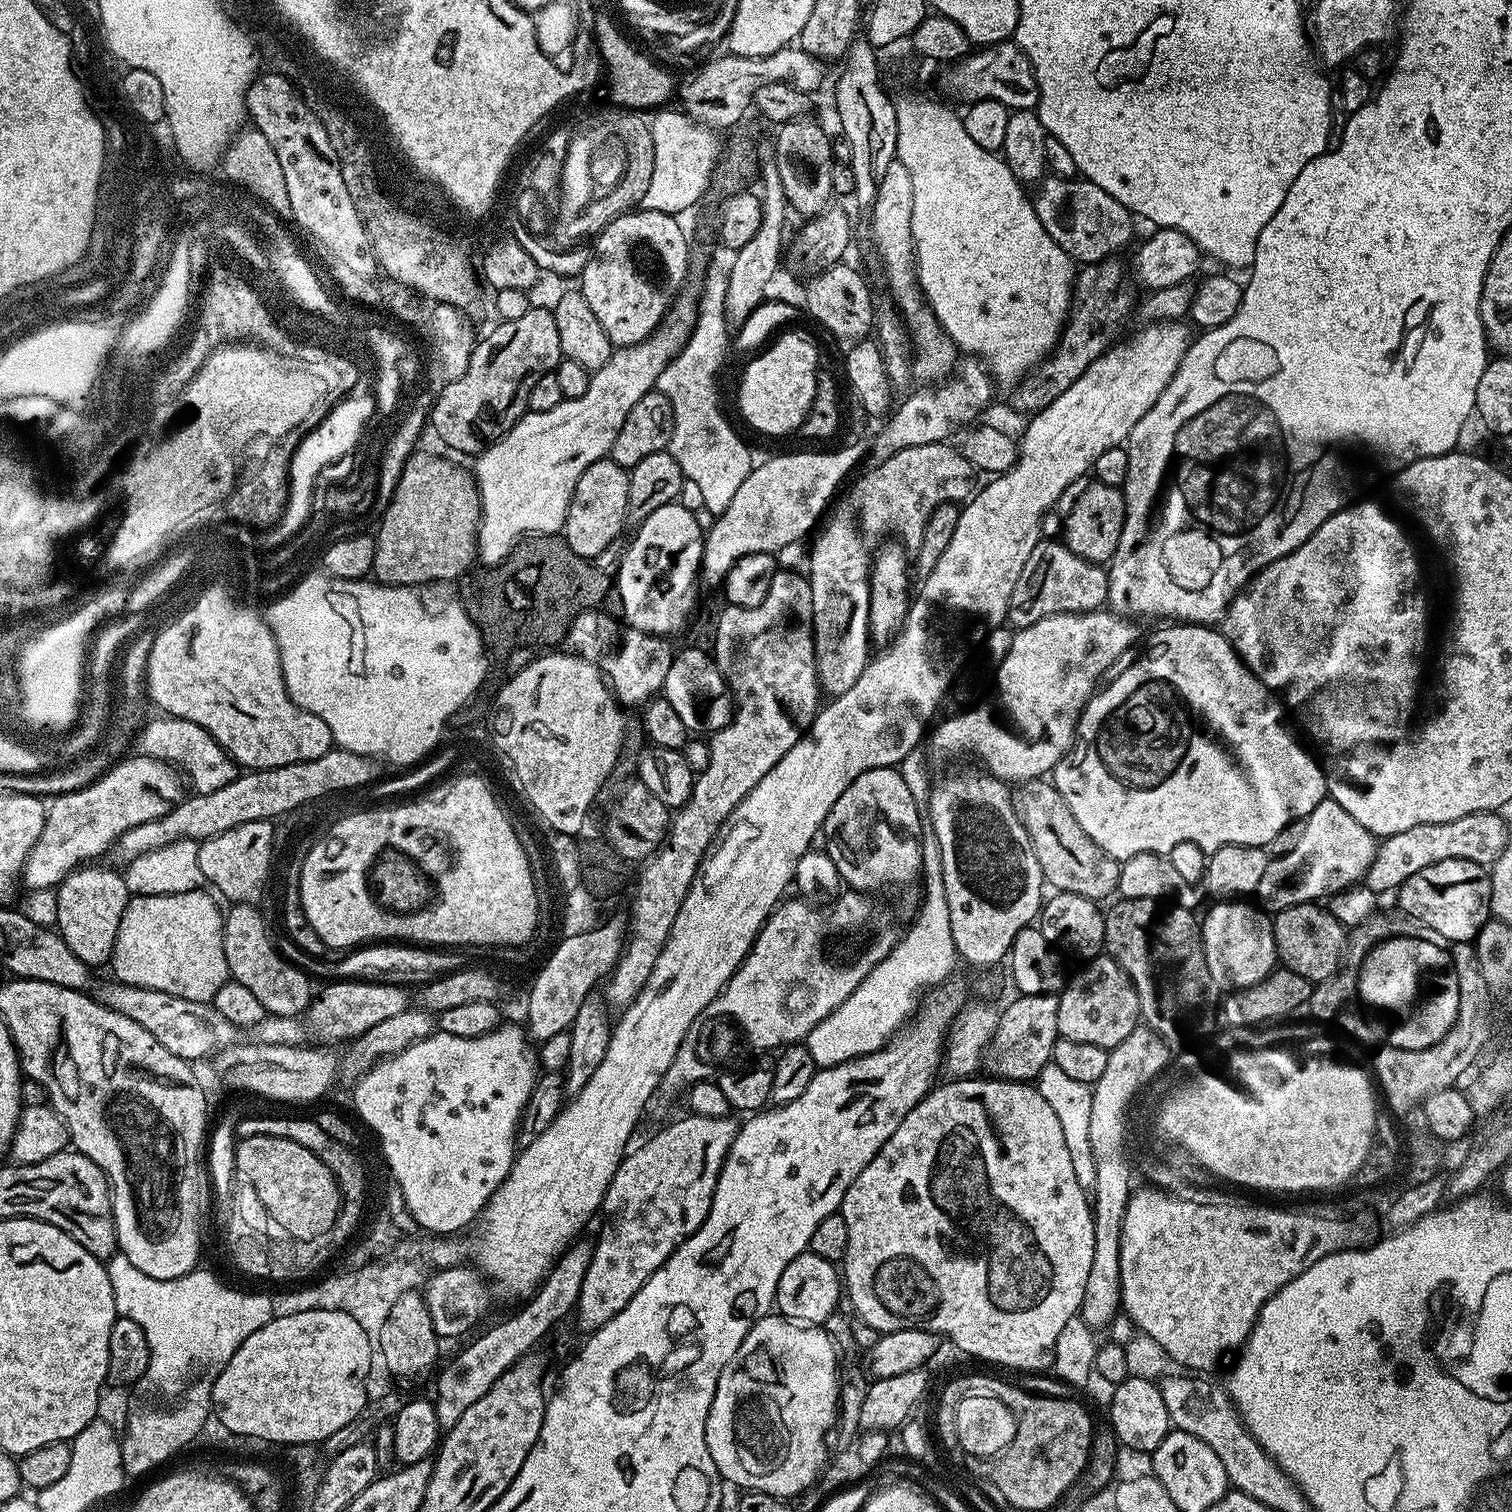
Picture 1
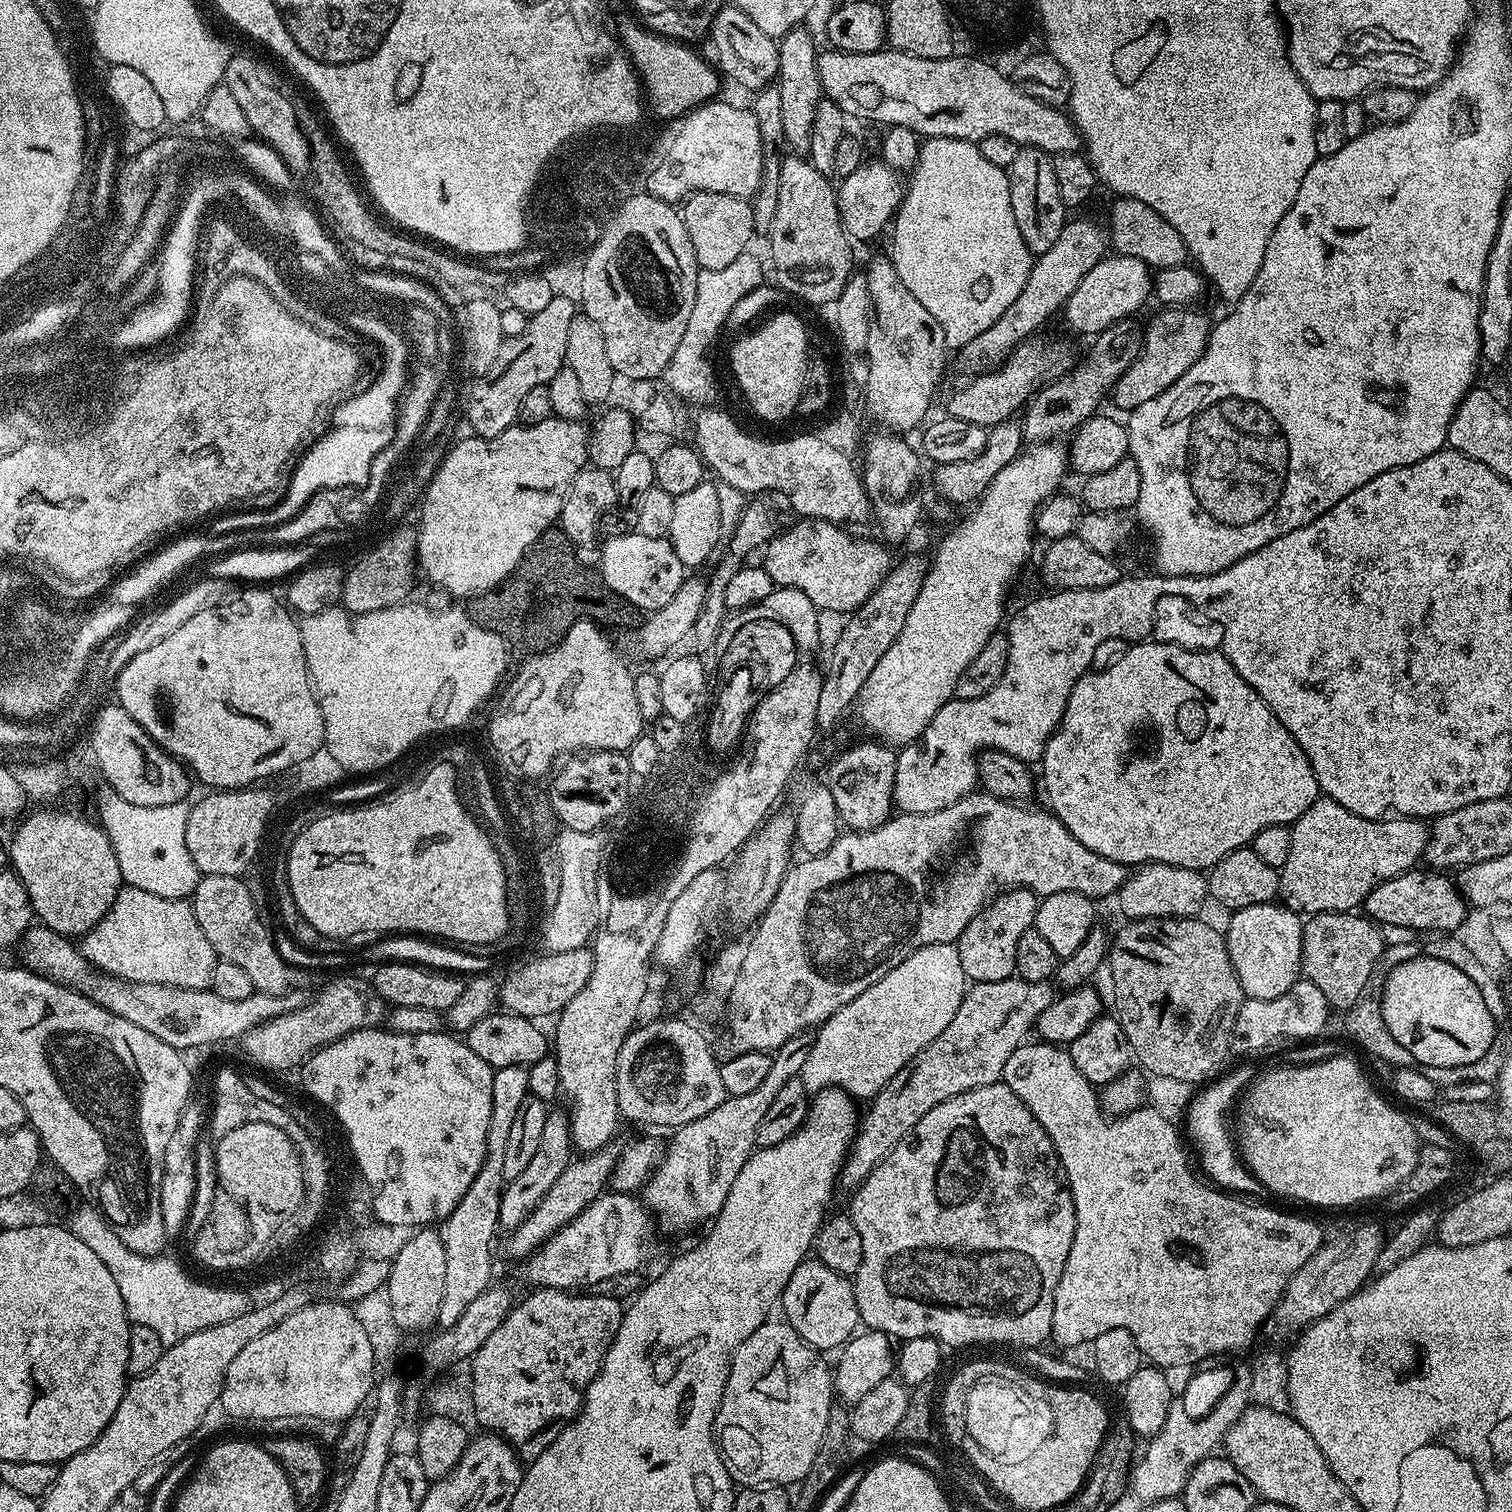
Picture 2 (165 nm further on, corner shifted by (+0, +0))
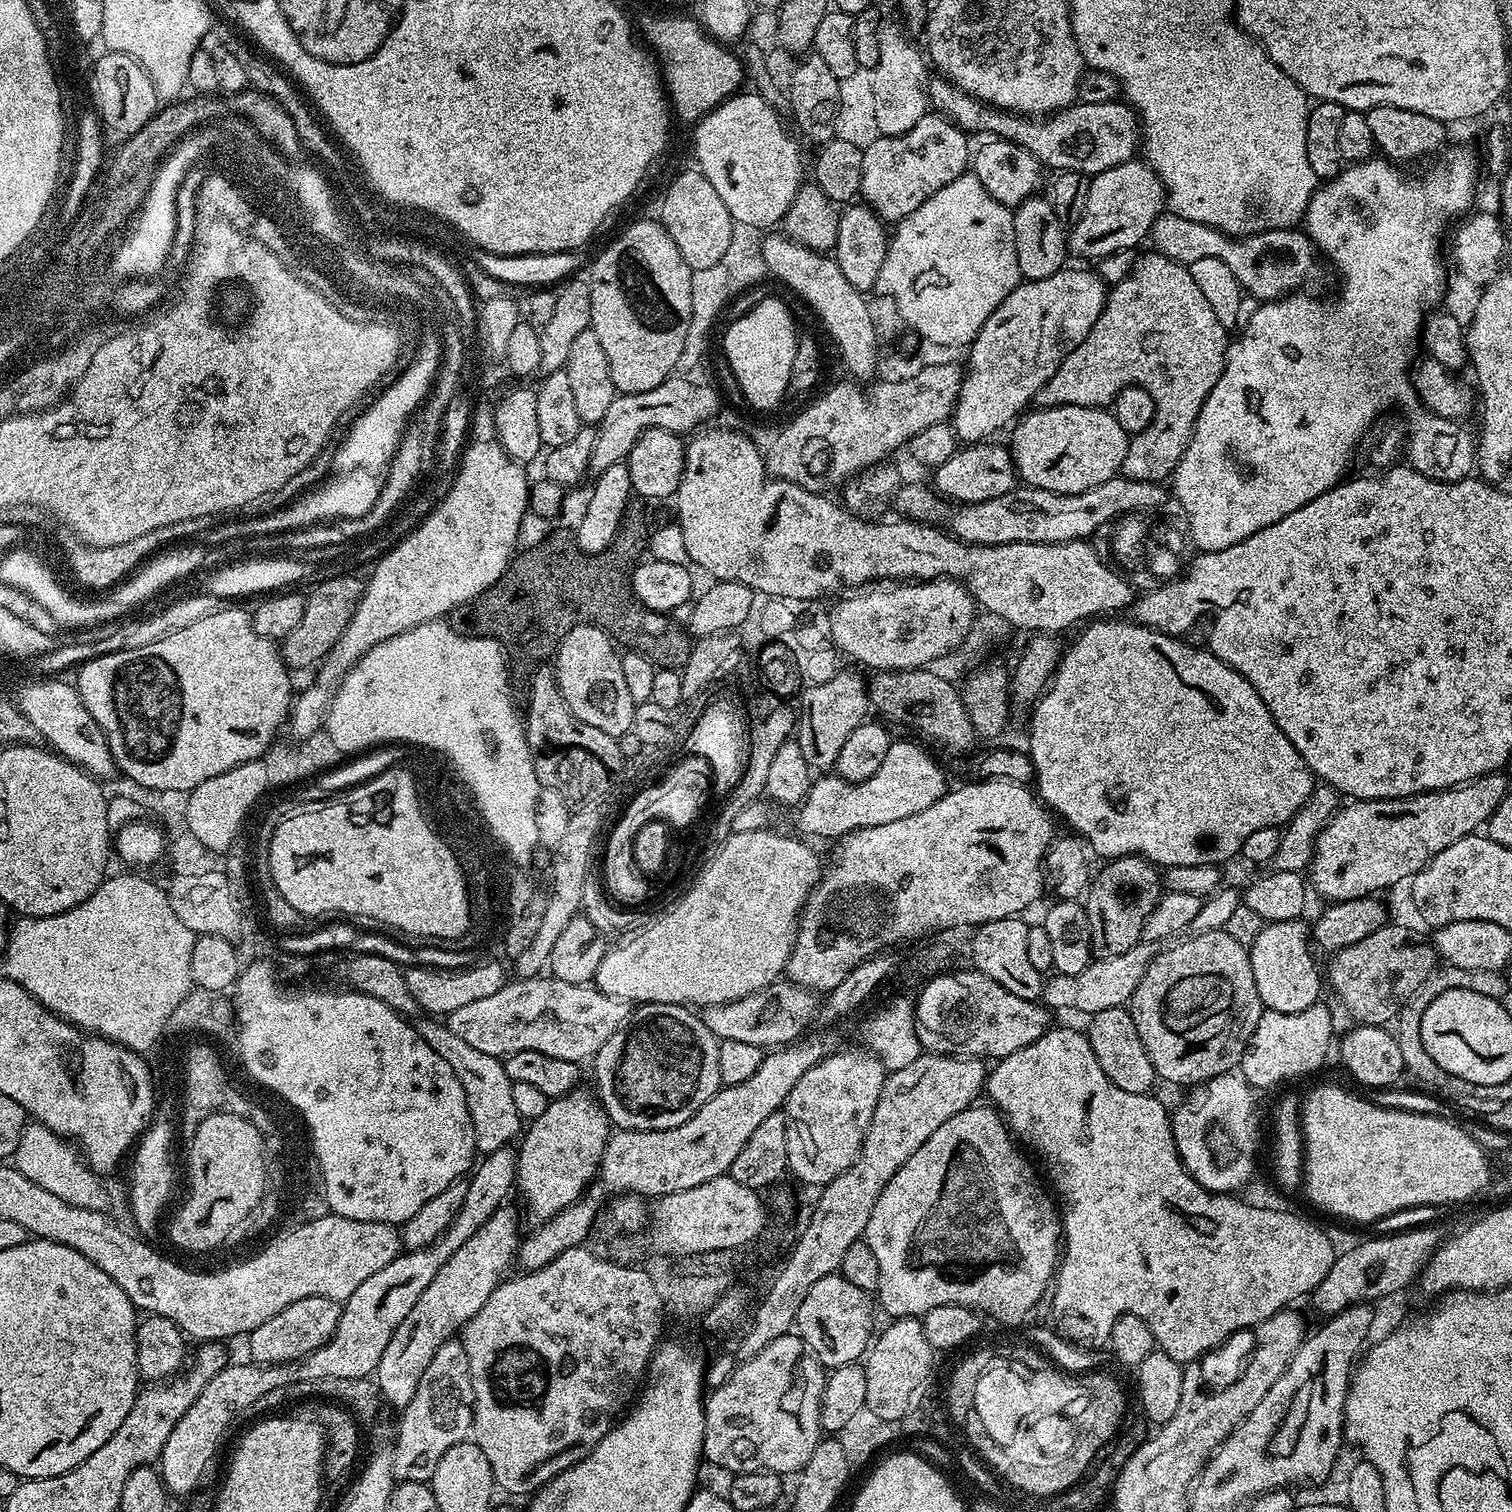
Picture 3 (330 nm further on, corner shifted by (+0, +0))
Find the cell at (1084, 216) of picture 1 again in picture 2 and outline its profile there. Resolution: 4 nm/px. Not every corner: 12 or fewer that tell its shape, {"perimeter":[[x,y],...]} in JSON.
{"perimeter":[[1126,196],[1106,227],[1115,255],[1153,270],[1189,259],[1164,213]]}

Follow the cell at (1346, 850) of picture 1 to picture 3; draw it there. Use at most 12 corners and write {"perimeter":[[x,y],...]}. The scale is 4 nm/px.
{"perimeter":[[1491,772],[1352,800],[1316,836],[1311,891],[1380,894],[1479,833],[1509,795]]}

